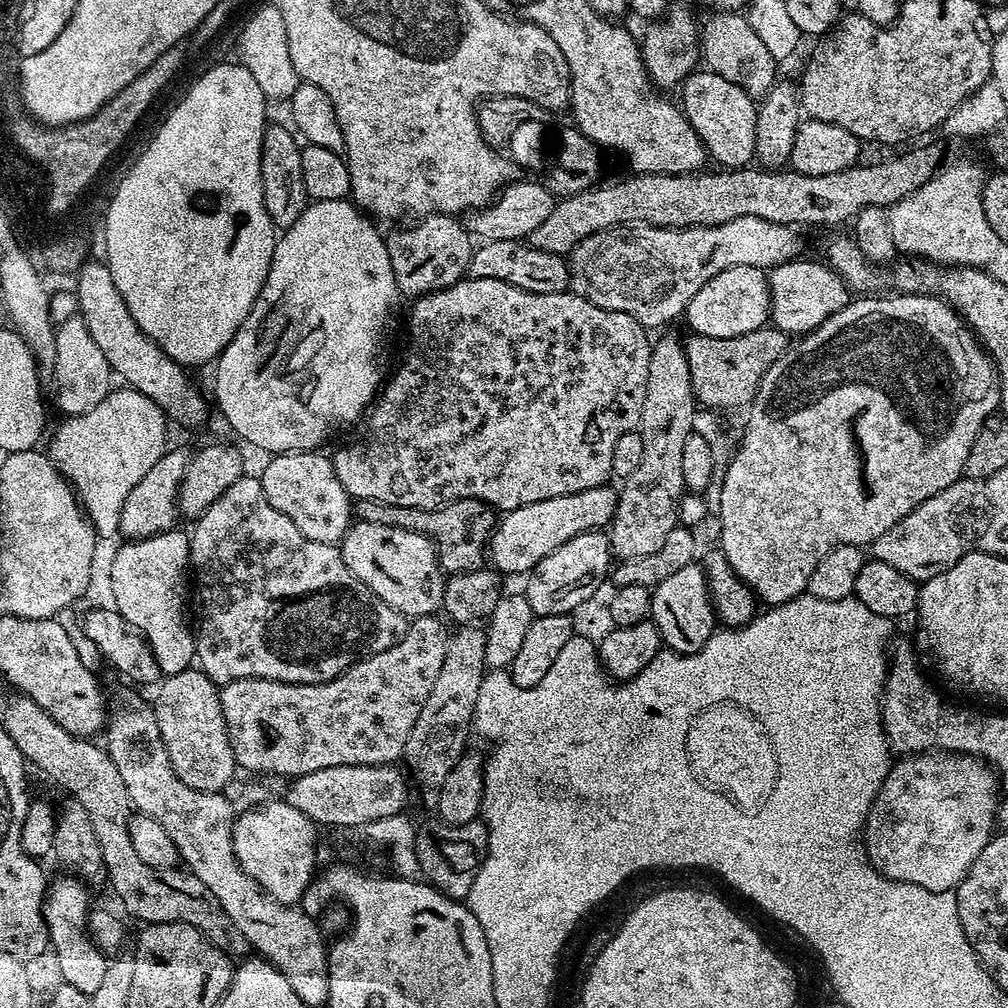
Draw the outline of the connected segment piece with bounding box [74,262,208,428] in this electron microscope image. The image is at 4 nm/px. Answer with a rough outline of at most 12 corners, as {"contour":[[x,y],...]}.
{"contour":[[107,263],[75,277],[78,314],[113,373],[174,425],[204,396],[134,322]]}

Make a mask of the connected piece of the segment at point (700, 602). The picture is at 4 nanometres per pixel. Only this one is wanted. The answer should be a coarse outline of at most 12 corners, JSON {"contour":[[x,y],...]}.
{"contour":[[682,566],[652,589],[663,647],[689,656],[717,631],[708,579]]}

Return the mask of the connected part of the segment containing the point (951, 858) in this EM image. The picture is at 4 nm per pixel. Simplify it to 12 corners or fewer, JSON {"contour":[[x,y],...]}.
{"contour":[[897,759],[864,825],[891,880],[953,891],[997,831],[997,773]]}

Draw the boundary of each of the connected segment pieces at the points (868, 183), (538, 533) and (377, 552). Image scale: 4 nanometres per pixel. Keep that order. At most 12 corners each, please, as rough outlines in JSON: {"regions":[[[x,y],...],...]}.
{"regions":[[[936,148],[807,176],[645,172],[553,203],[526,238],[567,254],[607,228],[757,216],[840,224],[889,209]],[[601,486],[499,517],[486,549],[500,574],[531,572],[570,538],[611,525]],[[356,520],[350,574],[401,616],[441,611],[446,573],[422,534]]]}

